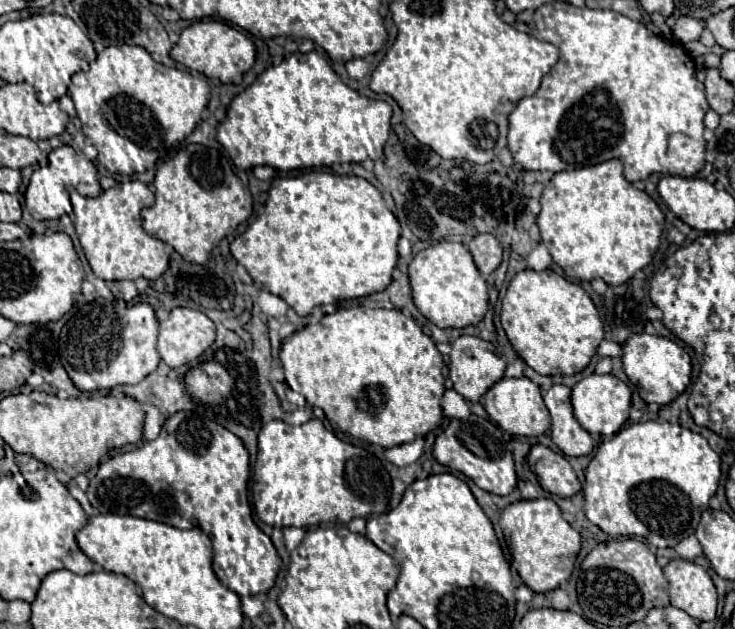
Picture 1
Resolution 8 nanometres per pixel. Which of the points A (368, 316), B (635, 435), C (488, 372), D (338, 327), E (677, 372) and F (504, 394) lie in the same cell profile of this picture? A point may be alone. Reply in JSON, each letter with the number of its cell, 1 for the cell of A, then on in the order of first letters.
{"A":1,"B":2,"C":3,"D":1,"E":4,"F":5}

